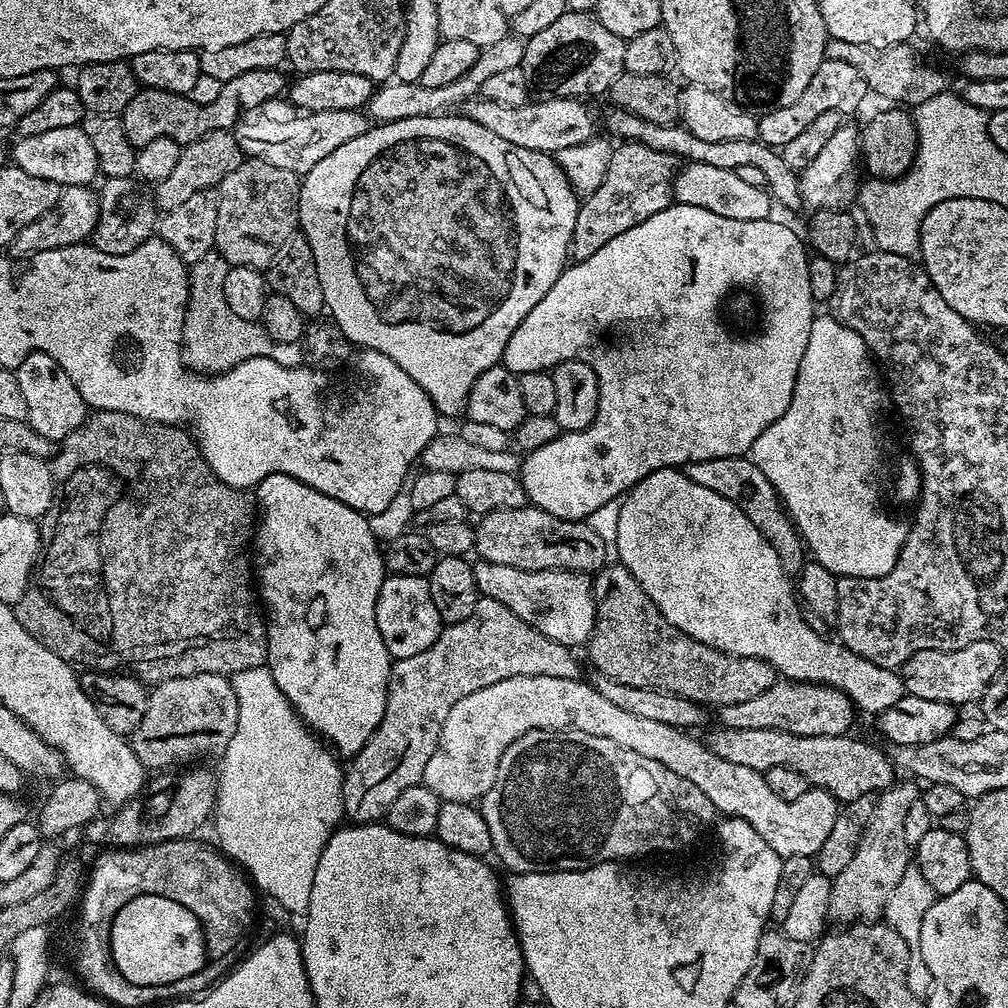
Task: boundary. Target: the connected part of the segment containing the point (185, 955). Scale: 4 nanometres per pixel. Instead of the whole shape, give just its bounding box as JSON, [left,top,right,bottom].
[108,894,206,988]

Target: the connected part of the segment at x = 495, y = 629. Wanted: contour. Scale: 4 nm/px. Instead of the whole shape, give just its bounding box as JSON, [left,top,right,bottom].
[344,596,582,824]

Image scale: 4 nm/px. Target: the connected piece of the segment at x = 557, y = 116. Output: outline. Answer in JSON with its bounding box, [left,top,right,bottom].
[462,98,593,154]

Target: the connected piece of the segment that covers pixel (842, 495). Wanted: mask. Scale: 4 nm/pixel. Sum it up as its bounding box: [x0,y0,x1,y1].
[750,315,909,578]

